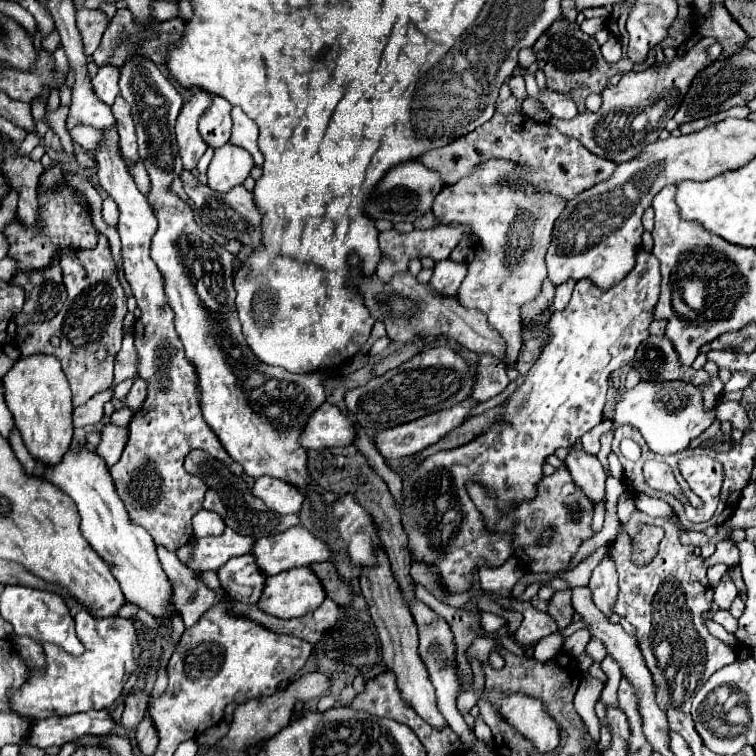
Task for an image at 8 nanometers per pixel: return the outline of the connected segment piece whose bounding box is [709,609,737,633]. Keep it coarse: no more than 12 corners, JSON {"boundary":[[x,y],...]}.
{"boundary":[[729,611],[709,613],[709,619],[729,633],[737,631],[737,619]]}

